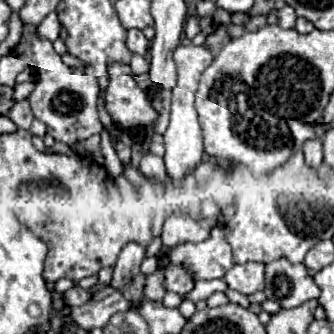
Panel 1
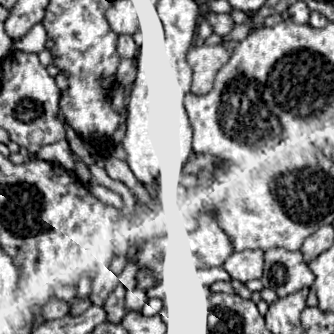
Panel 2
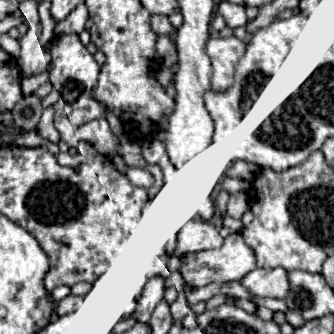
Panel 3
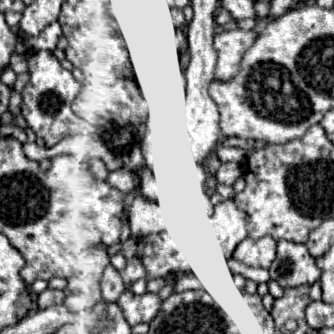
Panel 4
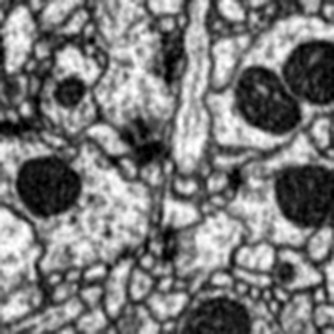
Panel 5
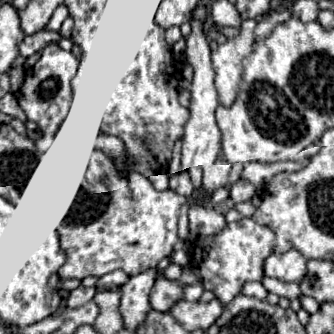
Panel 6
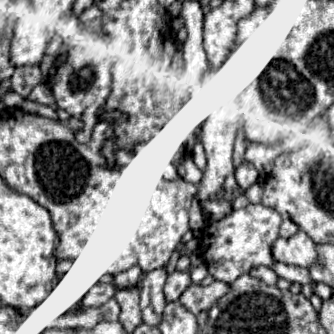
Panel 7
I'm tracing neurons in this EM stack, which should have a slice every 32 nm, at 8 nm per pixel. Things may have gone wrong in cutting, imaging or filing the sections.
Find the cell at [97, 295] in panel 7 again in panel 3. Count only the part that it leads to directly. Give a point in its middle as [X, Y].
[71, 304]

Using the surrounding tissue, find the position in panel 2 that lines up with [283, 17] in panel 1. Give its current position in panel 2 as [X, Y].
[297, 11]

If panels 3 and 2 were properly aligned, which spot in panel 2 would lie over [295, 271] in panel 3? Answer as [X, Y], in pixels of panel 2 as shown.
[274, 251]

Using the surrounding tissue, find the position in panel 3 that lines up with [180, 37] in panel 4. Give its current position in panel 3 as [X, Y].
[166, 44]

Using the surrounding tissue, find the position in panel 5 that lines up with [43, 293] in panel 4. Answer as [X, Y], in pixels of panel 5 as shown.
[59, 284]

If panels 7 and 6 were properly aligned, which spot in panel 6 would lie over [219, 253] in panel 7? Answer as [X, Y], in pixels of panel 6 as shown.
[214, 269]

